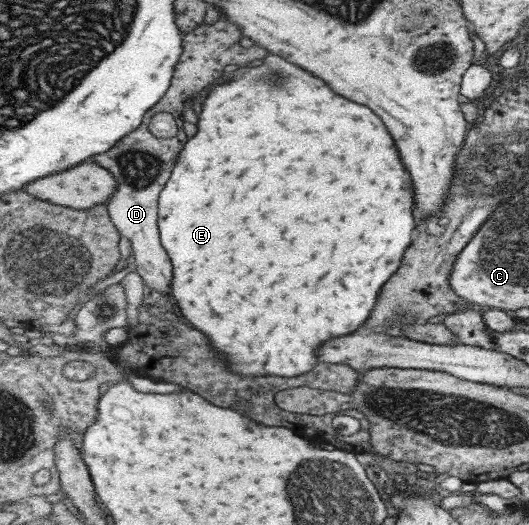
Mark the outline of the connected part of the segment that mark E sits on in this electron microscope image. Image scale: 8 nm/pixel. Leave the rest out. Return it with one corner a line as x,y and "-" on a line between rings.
272,54
268,58
264,57
264,64
262,66
250,66
244,68
244,78
240,80
234,80
234,74
242,74
242,68
238,71
234,71
232,77
229,79
232,84
224,84
224,86
215,85
209,92
208,96
203,101
202,111
198,116
197,130
198,134
189,138
189,142
184,146
181,155
179,156
180,162
175,165
170,181
165,186
165,189
161,192
159,198
160,218
159,226
161,228
162,244
166,247
166,251
170,254
170,260
174,262
174,274
172,289
170,289
170,296
174,298
174,303
179,308
182,308
182,318
187,321
191,326
204,332
204,334
210,334
210,340
212,340
212,346
214,348
220,348
216,350
216,354
222,354
222,360
226,360
226,366
230,366
236,374
242,374
242,376
284,376
286,378
294,378
294,376
304,376
308,374
310,370
314,370
318,362
318,350
322,348
324,342
328,342
330,338
340,338
340,336
348,336
362,327
362,324
370,318
372,310
376,308
376,302
378,302
378,296
384,288
384,284
396,274
396,270
400,268
402,264
402,258
405,258
406,250
410,248
412,244
412,230
416,228
416,218
414,218
414,188
412,188
412,176
410,172
404,168
402,164
402,158
398,154
398,148
394,144
394,138
390,136
386,124
378,118
378,114
374,114
370,108
362,106
362,104
356,104
340,94
336,94
322,78
318,76
312,76
308,70

